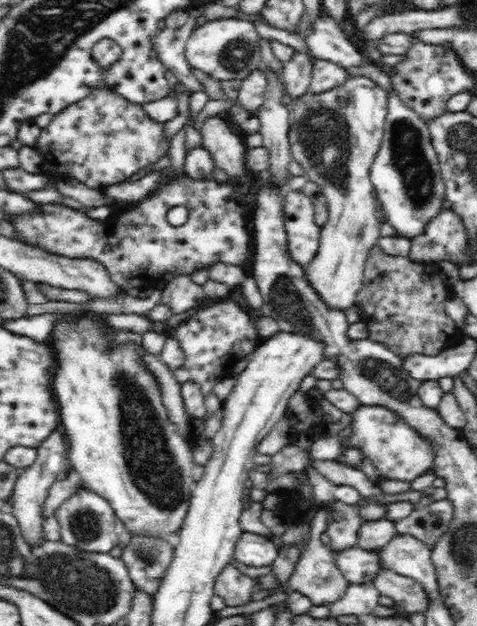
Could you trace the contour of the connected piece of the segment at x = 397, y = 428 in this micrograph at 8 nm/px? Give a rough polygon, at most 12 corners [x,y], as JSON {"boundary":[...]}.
{"boundary":[[382,406],[351,413],[349,446],[385,479],[434,473],[433,445]]}

